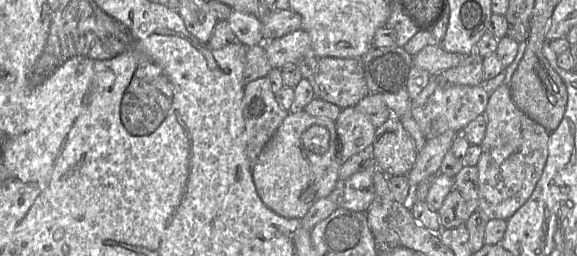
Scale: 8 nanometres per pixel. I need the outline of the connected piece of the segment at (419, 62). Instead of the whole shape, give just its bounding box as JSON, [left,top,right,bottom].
[413,42,464,74]

